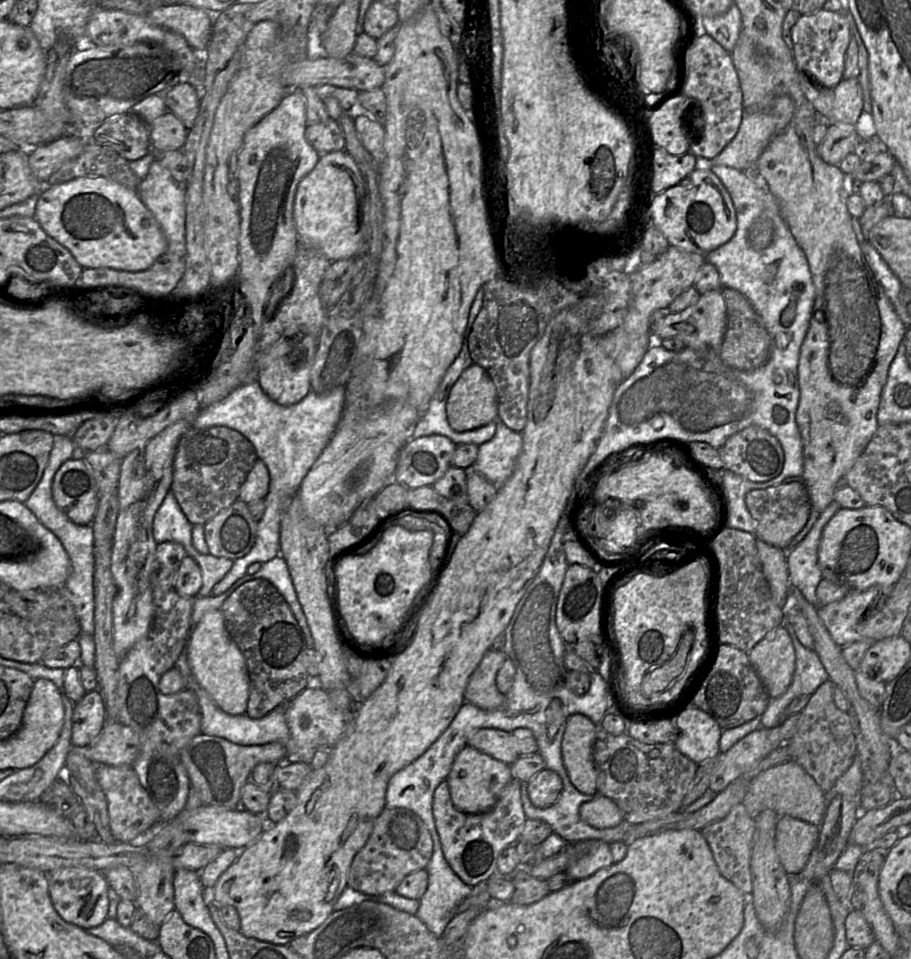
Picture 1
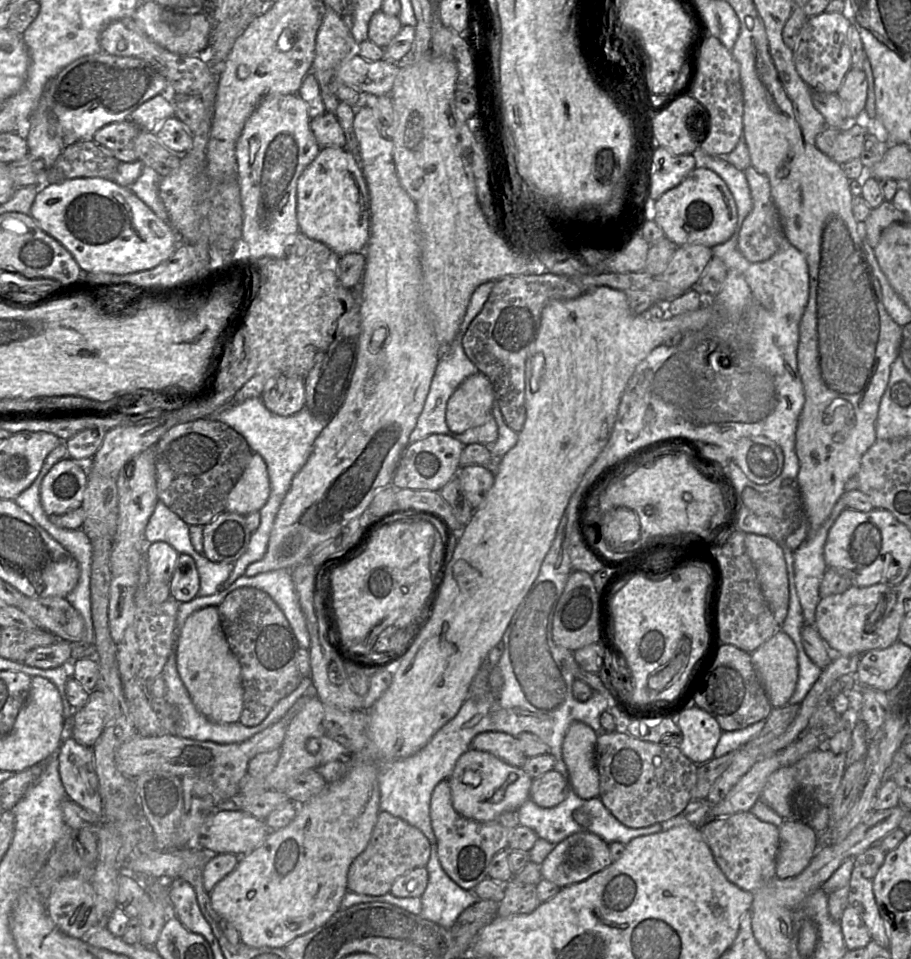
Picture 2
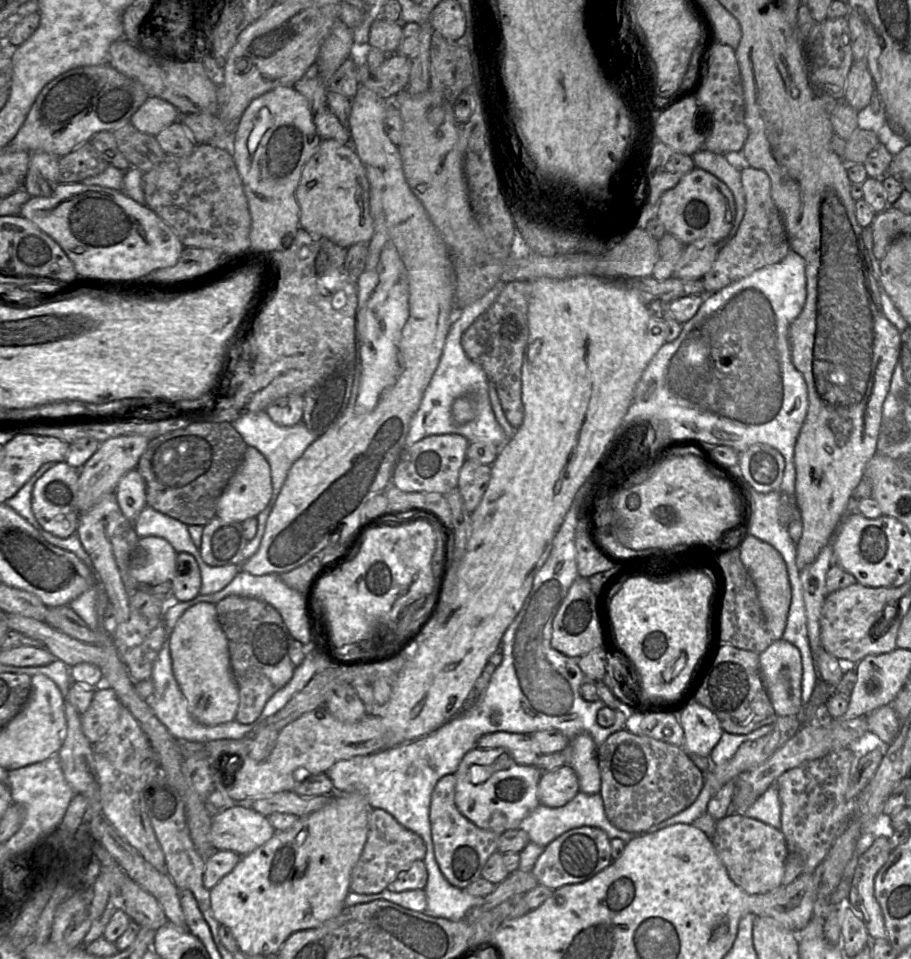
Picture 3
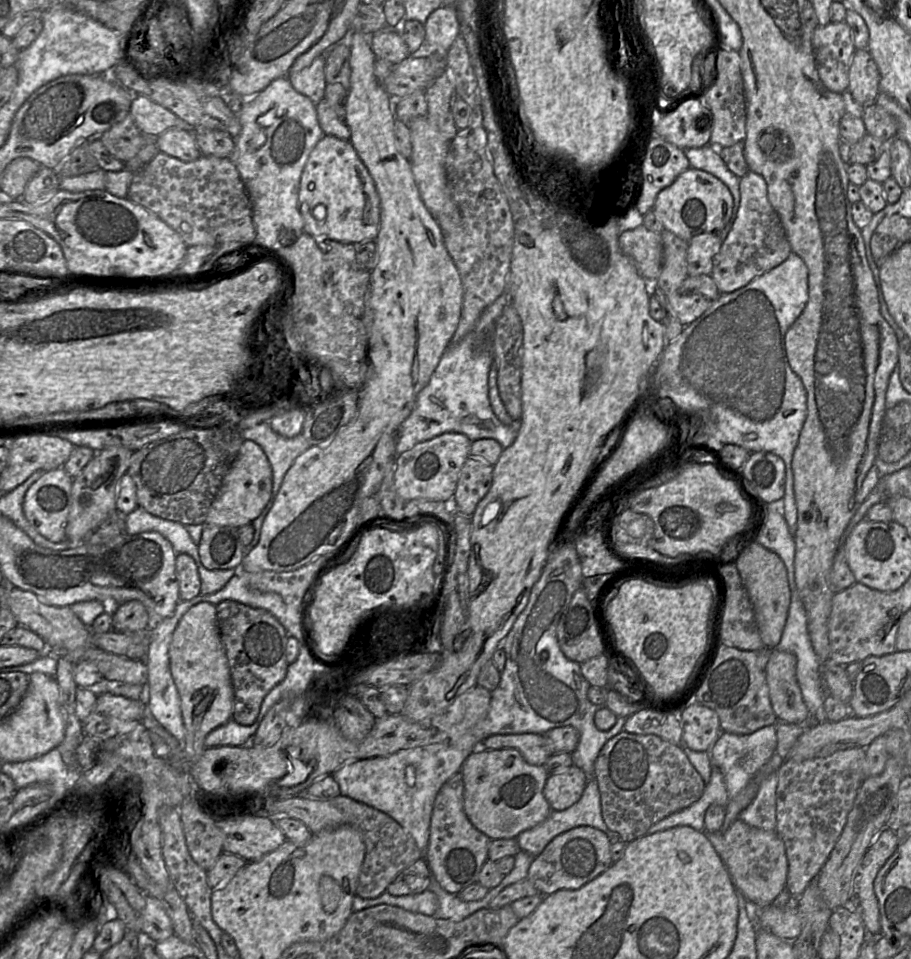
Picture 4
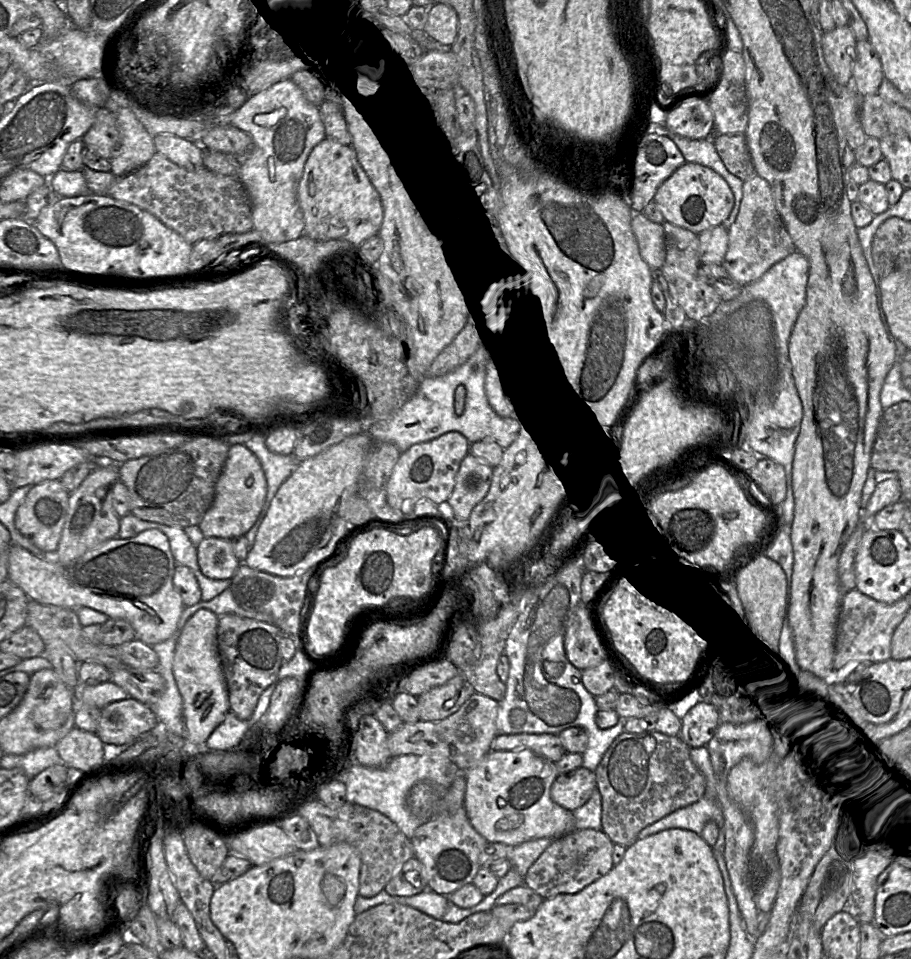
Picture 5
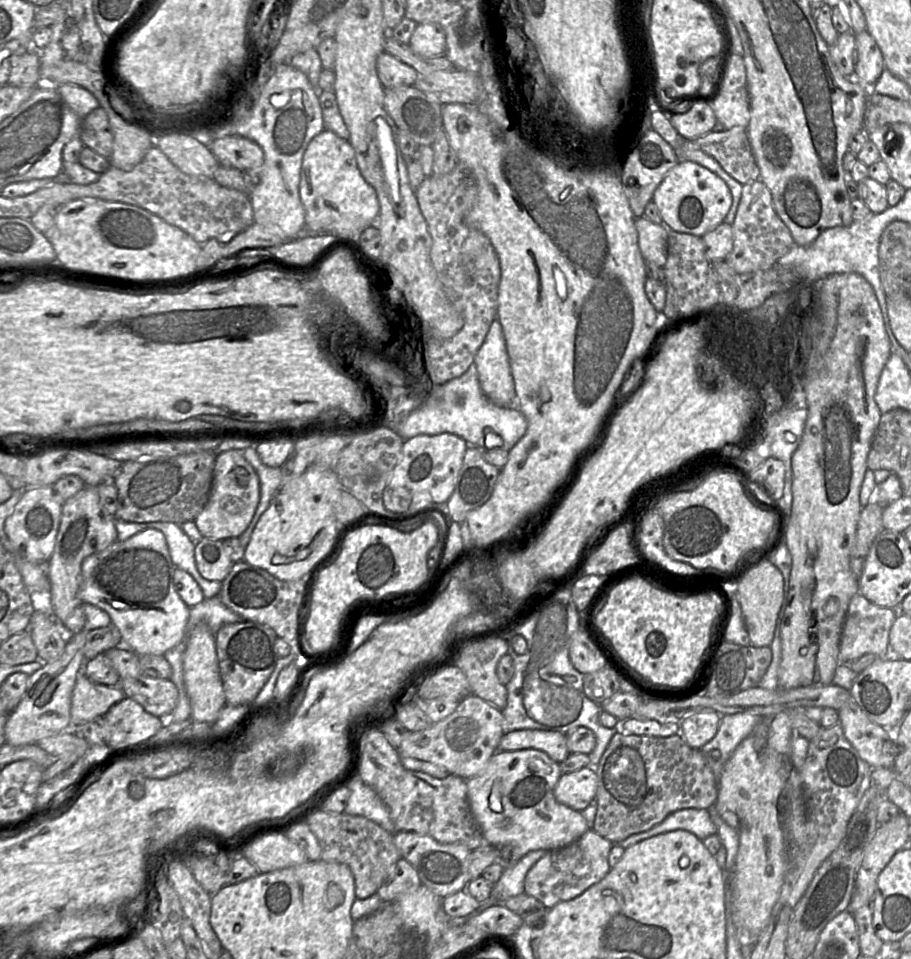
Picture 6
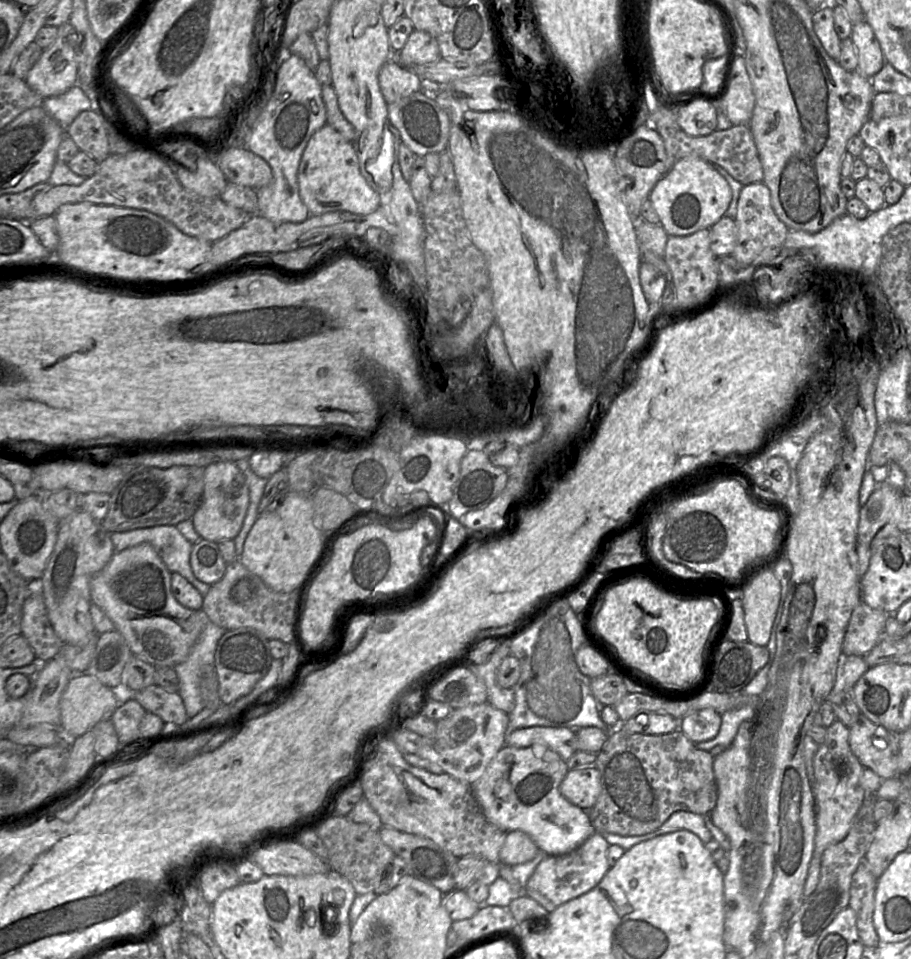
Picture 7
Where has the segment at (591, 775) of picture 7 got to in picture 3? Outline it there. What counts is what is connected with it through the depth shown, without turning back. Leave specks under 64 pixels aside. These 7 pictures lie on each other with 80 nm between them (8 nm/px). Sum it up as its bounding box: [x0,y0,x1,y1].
[537,765,580,807]

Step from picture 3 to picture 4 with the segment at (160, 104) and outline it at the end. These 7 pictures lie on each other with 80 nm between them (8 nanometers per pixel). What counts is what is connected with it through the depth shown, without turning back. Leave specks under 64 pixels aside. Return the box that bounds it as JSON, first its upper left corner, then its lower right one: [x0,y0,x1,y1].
[130,96,195,138]

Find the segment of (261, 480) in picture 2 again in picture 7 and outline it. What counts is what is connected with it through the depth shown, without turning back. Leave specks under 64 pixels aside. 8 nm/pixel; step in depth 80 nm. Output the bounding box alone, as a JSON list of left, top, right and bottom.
[193,462,249,542]

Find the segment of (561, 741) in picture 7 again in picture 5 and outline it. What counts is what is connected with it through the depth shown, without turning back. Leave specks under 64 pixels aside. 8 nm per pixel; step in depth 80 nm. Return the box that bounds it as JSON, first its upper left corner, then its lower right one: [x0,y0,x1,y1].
[490,734,566,764]

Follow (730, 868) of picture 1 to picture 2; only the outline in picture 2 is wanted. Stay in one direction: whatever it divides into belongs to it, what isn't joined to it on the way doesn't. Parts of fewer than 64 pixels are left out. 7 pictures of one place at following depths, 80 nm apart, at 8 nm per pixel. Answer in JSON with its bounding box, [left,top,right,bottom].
[700,811,778,892]

